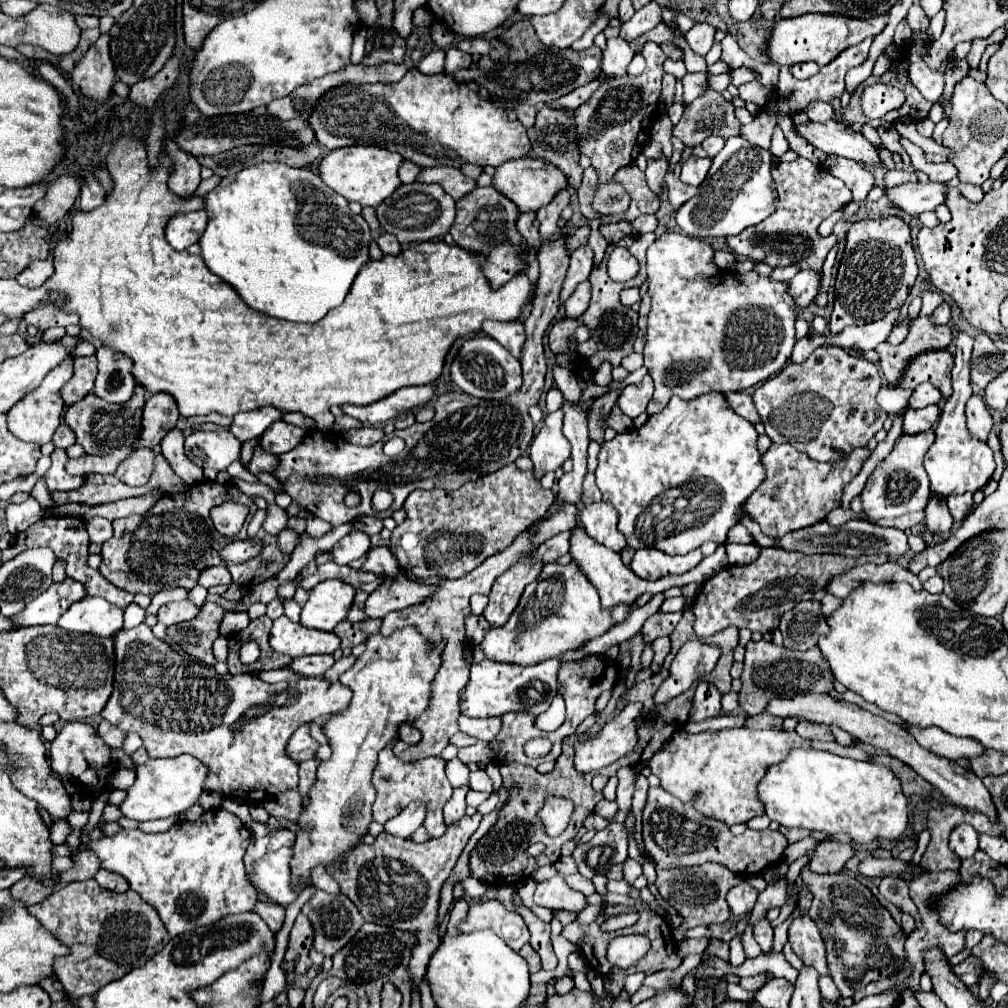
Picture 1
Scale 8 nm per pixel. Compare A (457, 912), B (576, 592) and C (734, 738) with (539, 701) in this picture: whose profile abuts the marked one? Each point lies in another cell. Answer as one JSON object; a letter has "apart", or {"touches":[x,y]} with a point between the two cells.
{"A":"apart","B":{"touches":[518,663]},"C":"apart"}

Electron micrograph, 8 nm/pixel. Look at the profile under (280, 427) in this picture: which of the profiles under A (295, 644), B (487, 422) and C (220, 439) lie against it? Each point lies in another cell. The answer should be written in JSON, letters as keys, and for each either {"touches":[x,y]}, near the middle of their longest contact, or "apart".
{"A":"apart","B":{"touches":[294,447]},"C":"apart"}

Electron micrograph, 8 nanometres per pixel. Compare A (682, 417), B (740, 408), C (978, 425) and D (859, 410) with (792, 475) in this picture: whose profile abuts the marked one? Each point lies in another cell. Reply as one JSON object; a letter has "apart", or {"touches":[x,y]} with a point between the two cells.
{"A":{"touches":[760,483]},"B":"apart","C":"apart","D":{"touches":[815,460]}}

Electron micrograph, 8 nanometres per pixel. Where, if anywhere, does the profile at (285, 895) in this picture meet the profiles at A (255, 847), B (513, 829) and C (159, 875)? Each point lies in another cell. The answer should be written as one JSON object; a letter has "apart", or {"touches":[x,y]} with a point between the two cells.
{"A":{"touches":[257,860]},"B":"apart","C":{"touches":[250,883]}}

